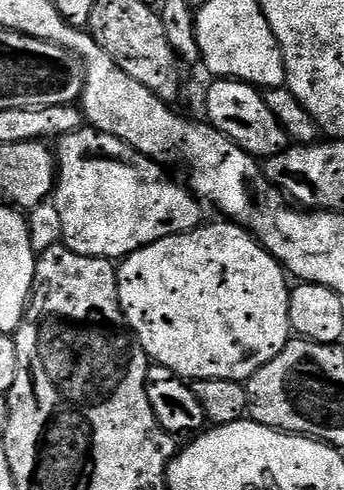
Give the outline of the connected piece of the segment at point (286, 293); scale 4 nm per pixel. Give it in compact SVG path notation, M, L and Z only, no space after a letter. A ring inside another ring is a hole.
M219 219L216 225L204 223L198 229L188 233L178 233L152 245L146 245L144 249L138 249L137 252L122 258L118 262L117 272L119 275L119 302L123 318L127 320L127 328L135 334L135 340L141 343L141 347L154 364L163 365L169 371L173 371L176 377L182 377L188 382L201 379L229 379L230 381L246 382L248 377L252 377L261 367L265 367L265 363L269 363L287 346L288 341L292 340L293 334L289 323L291 289L289 284L287 285L288 274L270 251L264 249L243 226L236 225L230 220Z

